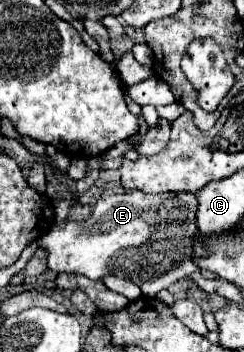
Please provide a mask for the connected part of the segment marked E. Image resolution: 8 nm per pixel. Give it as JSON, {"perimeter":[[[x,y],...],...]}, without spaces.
{"perimeter":[[[107,189],[101,199],[97,201],[97,207],[93,215],[85,221],[61,221],[53,225],[41,239],[39,247],[47,253],[47,269],[55,275],[61,273],[73,273],[73,275],[85,275],[93,281],[101,281],[109,275],[125,277],[135,281],[143,295],[155,297],[161,289],[167,289],[171,281],[187,279],[197,267],[193,265],[189,253],[191,253],[191,237],[197,231],[197,197],[193,193],[159,193],[159,195],[147,195],[139,191],[121,191],[121,189]]]}

